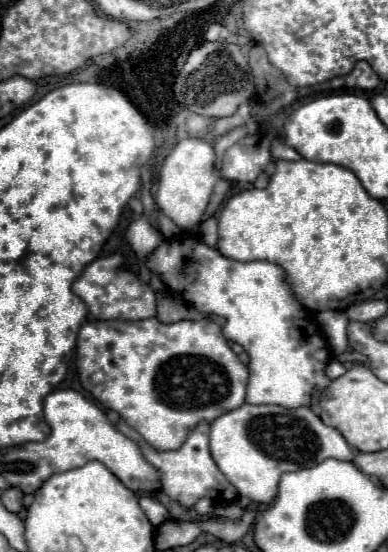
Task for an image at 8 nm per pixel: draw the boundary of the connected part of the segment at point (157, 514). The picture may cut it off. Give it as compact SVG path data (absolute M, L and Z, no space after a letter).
M141 495L141 497L139 497L139 505L141 505L141 509L145 511L145 515L149 517L149 521L153 523L153 527L157 527L157 525L161 525L163 521L169 519L169 513L167 513L165 505L153 501L149 495Z

